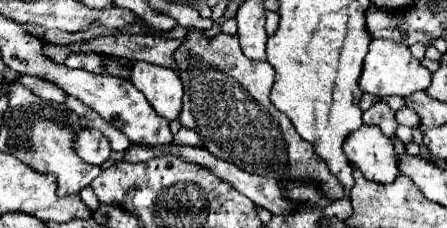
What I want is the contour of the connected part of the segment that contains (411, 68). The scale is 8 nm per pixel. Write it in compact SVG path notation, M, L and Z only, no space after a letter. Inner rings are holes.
M373 39L369 53L363 63L363 75L359 81L359 87L365 93L379 95L379 97L389 97L389 95L411 95L415 91L425 91L431 83L431 71L421 65L419 59L415 59L409 51L407 45L393 43L387 39Z

